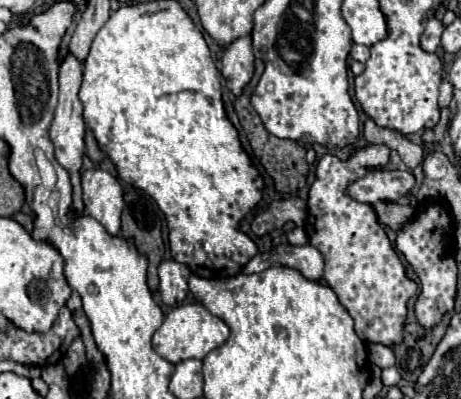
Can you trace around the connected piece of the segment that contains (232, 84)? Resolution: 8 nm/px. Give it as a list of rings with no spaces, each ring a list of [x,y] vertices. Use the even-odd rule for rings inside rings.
[[[244,35],[234,39],[228,47],[224,47],[222,55],[222,75],[226,79],[226,87],[240,95],[254,71],[254,55],[252,55],[252,37]]]

